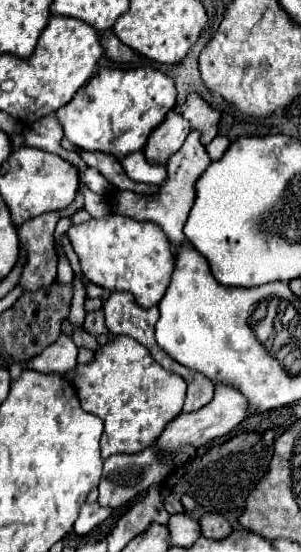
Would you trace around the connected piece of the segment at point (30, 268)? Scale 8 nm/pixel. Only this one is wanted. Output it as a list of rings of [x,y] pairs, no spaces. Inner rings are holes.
[[[78,193],[70,209],[62,209],[62,213],[46,213],[42,217],[34,217],[34,221],[28,221],[26,225],[18,227],[20,245],[24,245],[28,251],[28,263],[24,265],[18,283],[24,287],[24,291],[36,291],[44,285],[54,283],[58,263],[58,255],[54,249],[54,227],[58,219],[72,217],[80,209],[84,209],[82,193]]]

